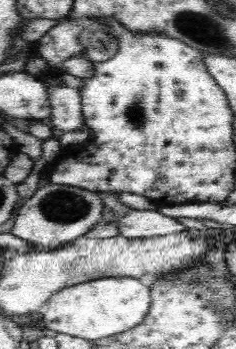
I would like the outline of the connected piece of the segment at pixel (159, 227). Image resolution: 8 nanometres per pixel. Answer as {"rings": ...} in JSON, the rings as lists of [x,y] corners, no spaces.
{"rings":[[[133,210],[123,216],[119,223],[121,237],[128,239],[145,239],[186,232],[188,228],[177,221],[177,218],[167,217],[158,210]]]}

